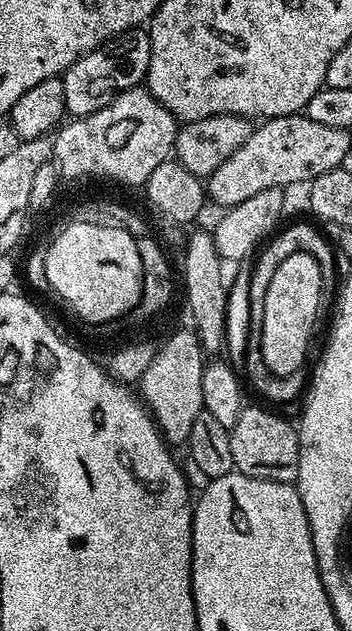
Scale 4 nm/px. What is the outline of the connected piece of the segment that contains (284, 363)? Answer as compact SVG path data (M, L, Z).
M293 256L281 264L281 272L272 276L264 285L265 301L261 304L261 353L267 370L277 375L295 374L306 366L305 354L309 338L314 335L312 327L314 308L317 306L317 267L309 256Z

